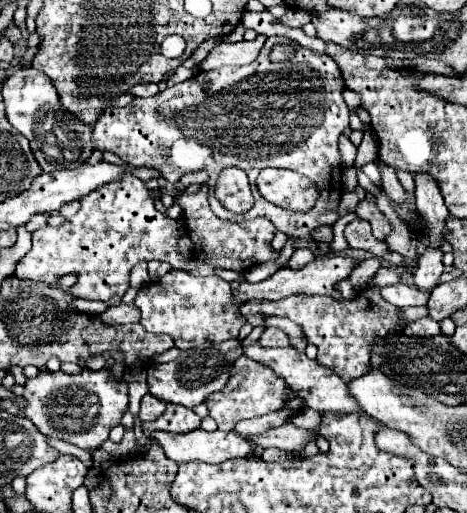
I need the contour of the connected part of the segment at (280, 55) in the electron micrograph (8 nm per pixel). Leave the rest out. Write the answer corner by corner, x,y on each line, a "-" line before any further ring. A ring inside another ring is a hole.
279,43
271,50
270,59
271,61
285,61
285,59
291,59
293,55
295,55
295,49
293,49
293,45

